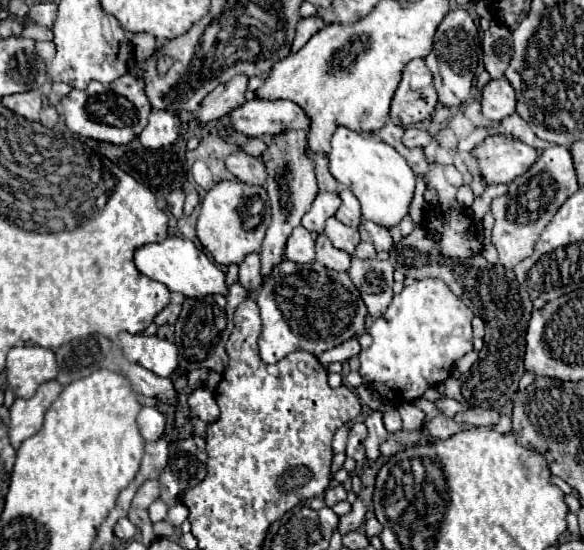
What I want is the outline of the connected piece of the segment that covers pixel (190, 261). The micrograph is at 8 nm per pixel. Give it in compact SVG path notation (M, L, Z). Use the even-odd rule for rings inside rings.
M167 238L161 244L141 246L135 252L135 266L147 278L165 284L171 292L179 292L187 298L203 298L211 294L227 296L229 292L225 284L225 272L219 270L203 250L199 250L195 244L191 244L185 238Z

